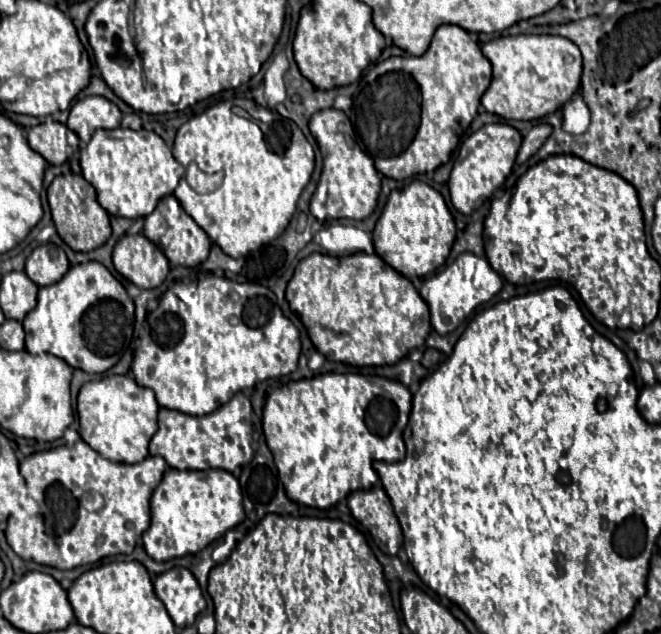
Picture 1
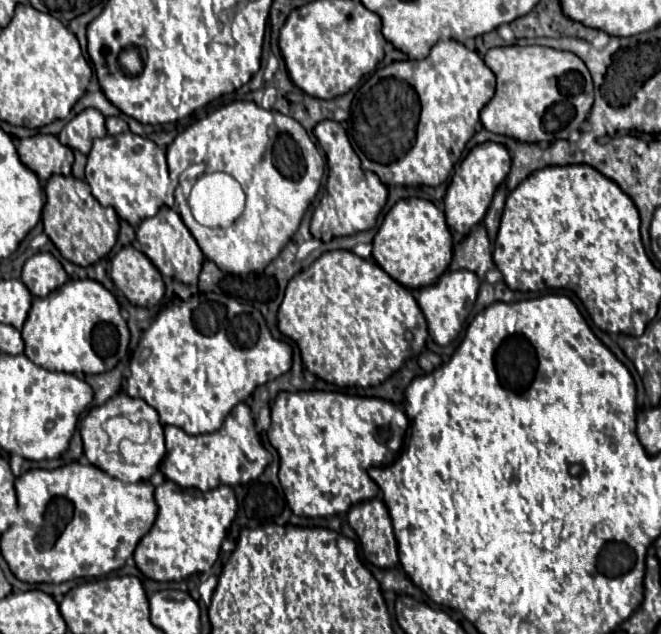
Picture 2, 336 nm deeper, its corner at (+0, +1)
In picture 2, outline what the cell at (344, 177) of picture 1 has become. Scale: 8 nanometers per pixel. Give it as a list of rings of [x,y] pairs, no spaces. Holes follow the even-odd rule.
[[[321,121],[315,127],[315,137],[327,155],[329,175],[325,183],[325,195],[311,217],[311,235],[323,243],[329,243],[335,237],[373,229],[381,209],[387,203],[387,187],[377,175],[361,169],[361,161],[355,155],[345,129],[337,121]]]

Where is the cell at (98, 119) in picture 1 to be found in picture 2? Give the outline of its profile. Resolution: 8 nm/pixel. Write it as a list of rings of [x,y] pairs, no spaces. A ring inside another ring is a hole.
[[[85,109],[77,117],[73,117],[58,135],[59,141],[71,149],[87,155],[91,151],[91,143],[97,137],[105,137],[105,117],[97,109]]]

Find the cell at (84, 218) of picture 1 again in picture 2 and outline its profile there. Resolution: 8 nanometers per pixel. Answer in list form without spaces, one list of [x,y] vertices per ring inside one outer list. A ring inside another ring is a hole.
[[[53,175],[45,185],[43,227],[47,237],[67,261],[79,267],[89,267],[113,249],[119,235],[119,217],[113,207],[103,207],[97,203],[85,181],[72,175]]]

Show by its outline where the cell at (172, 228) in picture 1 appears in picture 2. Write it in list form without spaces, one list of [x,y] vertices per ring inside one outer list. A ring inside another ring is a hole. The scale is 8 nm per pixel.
[[[161,207],[155,217],[141,221],[141,225],[137,227],[137,243],[164,277],[174,277],[185,285],[197,283],[203,265],[203,253],[177,211],[173,211],[171,207]]]

